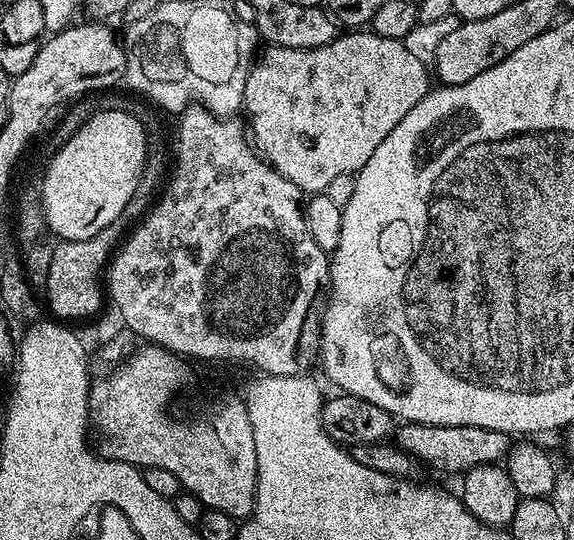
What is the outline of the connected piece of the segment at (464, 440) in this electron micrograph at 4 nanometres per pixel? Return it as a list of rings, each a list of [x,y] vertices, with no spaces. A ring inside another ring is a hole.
[[[412,421],[398,426],[398,437],[398,447],[414,457],[420,466],[432,465],[443,473],[456,473],[456,475],[462,475],[473,467],[502,462],[513,444],[508,434],[493,431],[489,427],[445,427]]]

